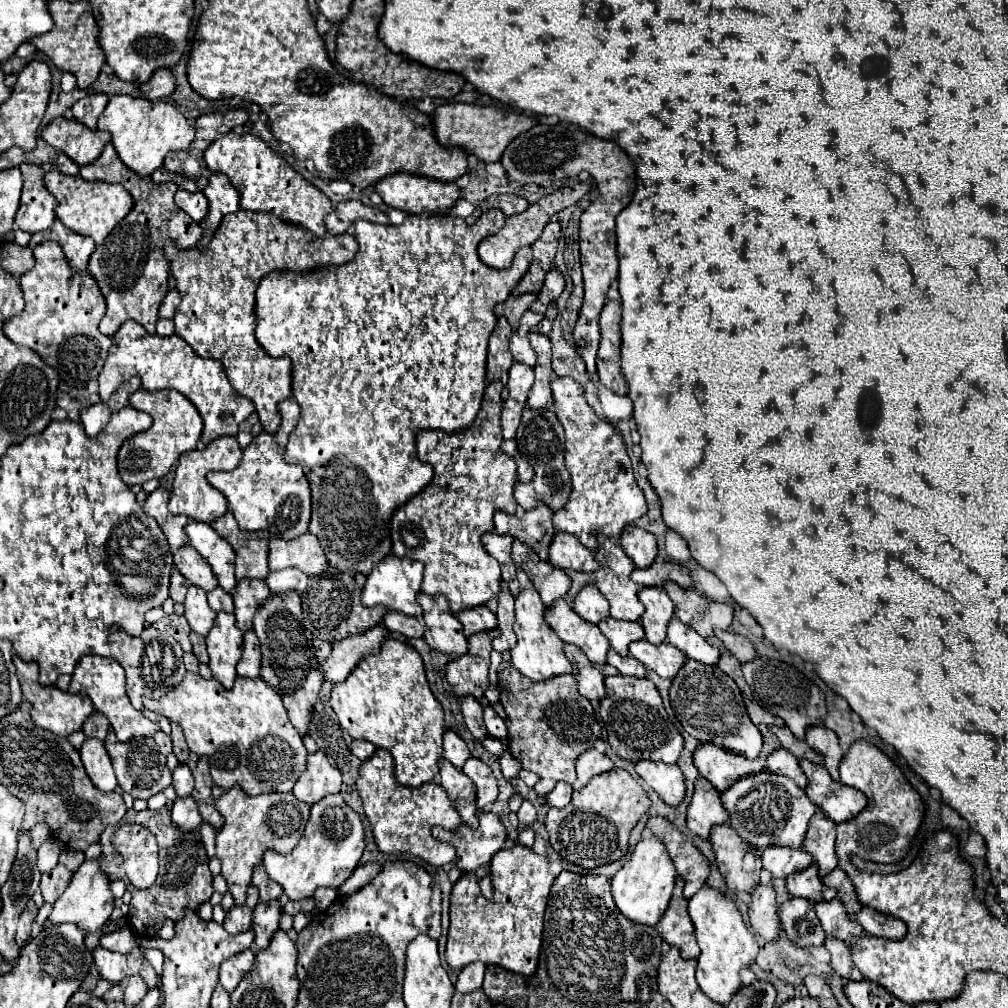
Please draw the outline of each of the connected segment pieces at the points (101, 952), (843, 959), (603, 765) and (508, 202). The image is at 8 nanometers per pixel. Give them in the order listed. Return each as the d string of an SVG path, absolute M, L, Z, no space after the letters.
M102 946L94 948L94 962L102 974L102 978L118 984L122 978L126 978L126 956L120 952L106 950Z
M826 938L824 946L826 946L826 950L832 954L830 966L832 966L832 970L834 970L838 976L842 976L842 978L846 978L846 980L862 980L862 976L852 976L852 972L854 972L856 966L854 966L854 962L852 962L852 958L850 958L850 948L846 946L846 942L836 940L836 938Z
M596 748L582 752L576 758L576 774L578 774L578 778L572 784L574 790L580 790L582 786L586 786L592 776L602 774L602 772L610 772L612 768L614 768L614 762L606 754L598 752Z
M500 194L500 196L496 196L496 202L492 206L506 212L506 216L512 216L512 214L524 212L530 204L528 204L526 198L518 196L518 194Z

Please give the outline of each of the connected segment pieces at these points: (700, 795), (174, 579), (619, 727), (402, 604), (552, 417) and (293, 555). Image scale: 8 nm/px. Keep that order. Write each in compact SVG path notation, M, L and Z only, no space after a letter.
M706 780L694 782L694 796L688 806L688 828L700 838L708 838L710 828L728 822L728 812L720 802L720 792Z
M172 568L170 598L174 602L184 602L184 596L186 596L186 580L184 580L184 576L180 576L180 572L176 572L176 568Z
M608 650L606 662L618 668L620 672L616 676L606 676L606 698L600 700L600 714L602 714L602 720L606 722L608 742L612 750L620 758L626 758L632 762L638 762L638 760L660 760L668 764L676 762L682 752L684 738L668 718L656 686L648 678L644 678L646 670L642 662L638 662L632 656L620 656L614 650Z
M386 556L368 574L366 584L362 588L362 604L364 606L382 604L388 610L398 610L398 612L404 612L404 614L410 614L410 616L420 616L422 614L422 608L416 602L416 594L420 592L422 570L424 570L424 564L422 562L416 562L416 560L410 560L410 558Z
M524 408L522 412L522 422L520 428L516 432L516 444L518 444L518 452L522 454L522 458L534 468L534 478L528 484L516 484L514 488L514 498L516 502L528 510L534 508L536 504L546 504L552 510L562 508L564 502L568 500L568 494L572 492L570 488L570 474L566 470L564 464L564 430L562 424L558 422L556 414L552 410L532 410L532 408Z
M306 532L294 540L282 540L278 536L272 536L268 566L270 570L296 566L308 576L316 576L328 568L328 560L316 536L312 532Z

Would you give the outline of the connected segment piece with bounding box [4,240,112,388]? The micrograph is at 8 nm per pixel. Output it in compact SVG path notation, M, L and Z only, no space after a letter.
M58 242L38 244L34 258L34 268L20 278L26 308L4 322L4 334L12 342L34 350L68 386L86 388L90 380L98 378L112 346L112 338L98 330L106 312L106 300L90 272L72 272Z

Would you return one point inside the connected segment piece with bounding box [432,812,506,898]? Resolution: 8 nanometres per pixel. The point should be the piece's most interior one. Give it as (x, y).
(475, 847)

